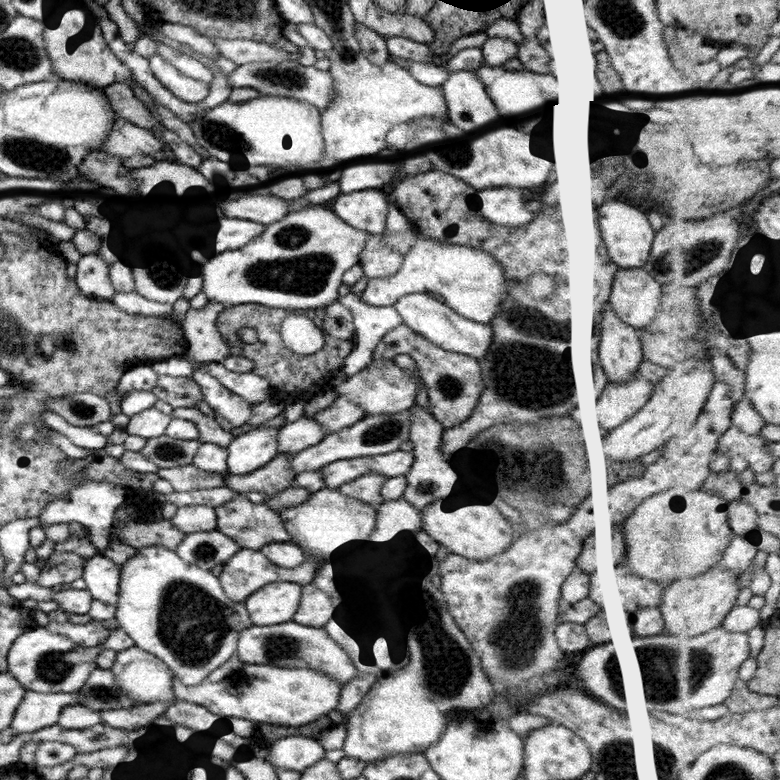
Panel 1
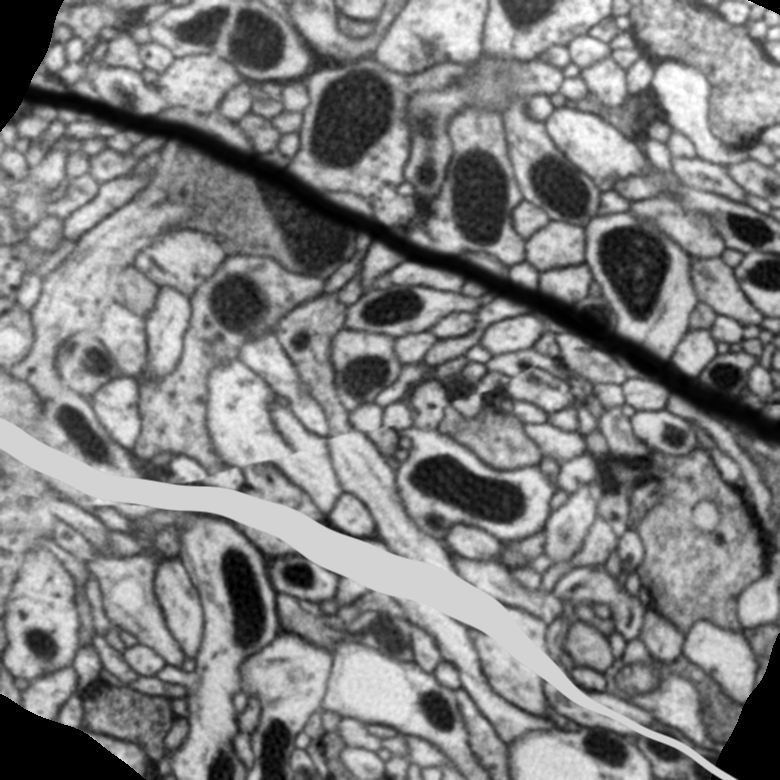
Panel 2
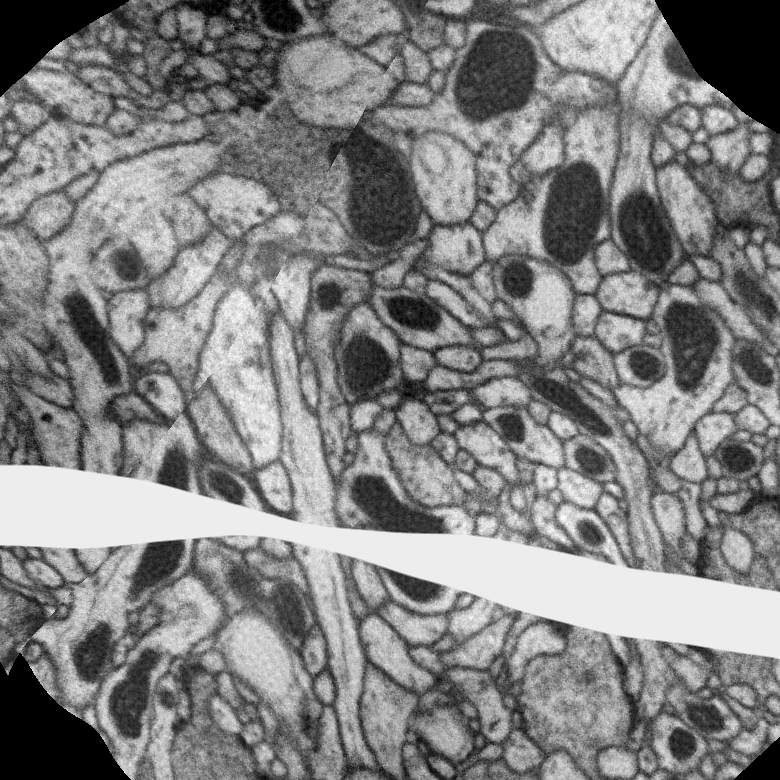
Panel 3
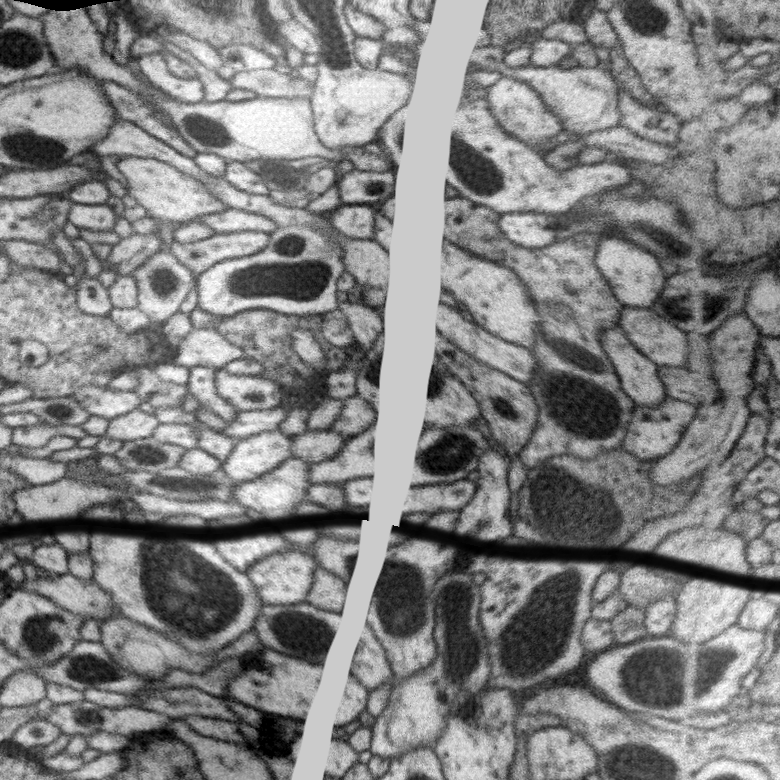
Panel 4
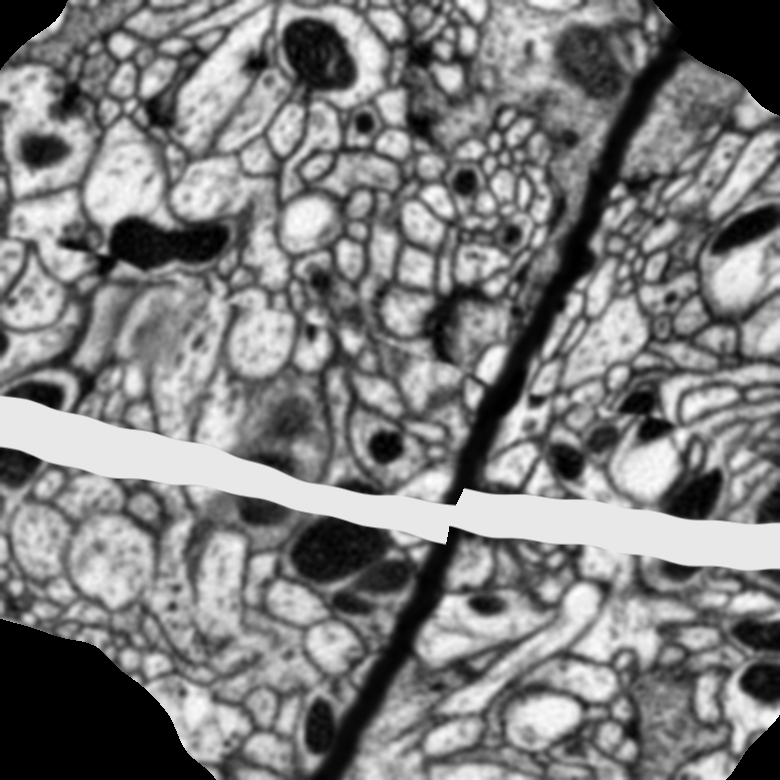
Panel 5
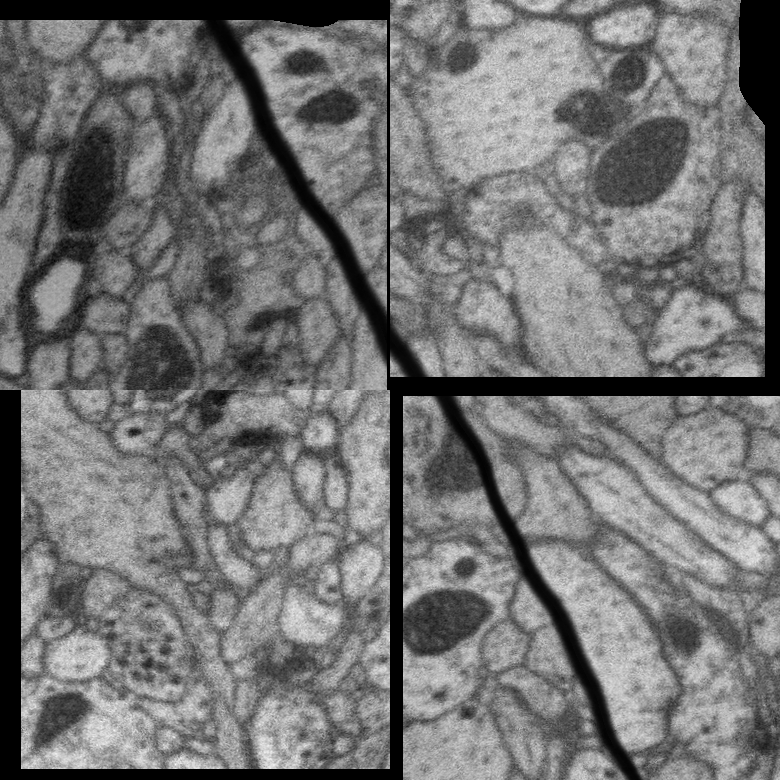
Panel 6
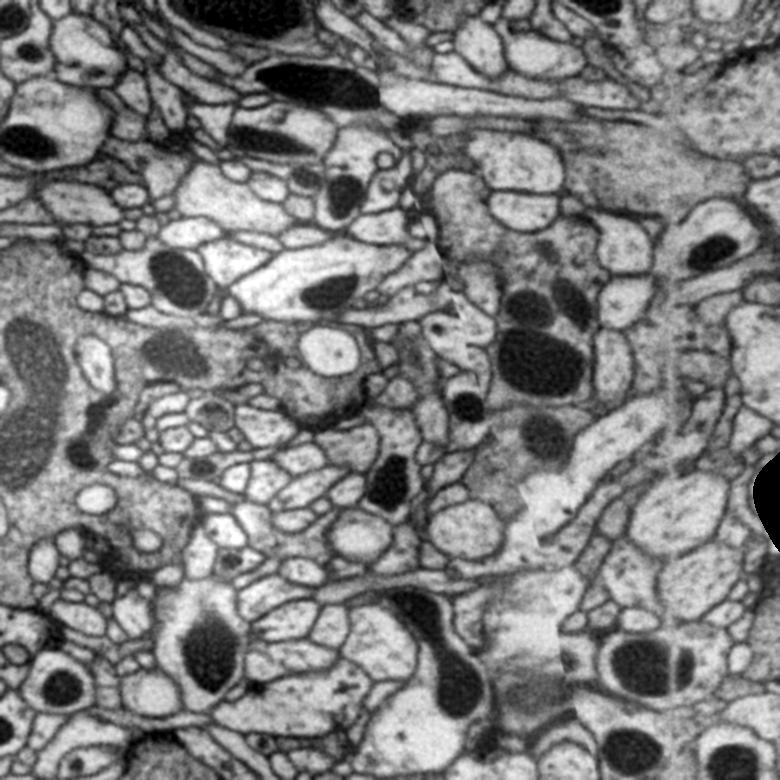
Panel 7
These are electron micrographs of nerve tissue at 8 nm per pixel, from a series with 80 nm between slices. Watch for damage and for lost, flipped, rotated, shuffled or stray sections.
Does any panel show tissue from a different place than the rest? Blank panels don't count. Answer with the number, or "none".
6

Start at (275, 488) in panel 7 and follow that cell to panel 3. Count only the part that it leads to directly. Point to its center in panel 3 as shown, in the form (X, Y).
(498, 391)

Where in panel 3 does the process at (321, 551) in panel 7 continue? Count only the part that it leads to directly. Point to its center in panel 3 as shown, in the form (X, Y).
(594, 361)

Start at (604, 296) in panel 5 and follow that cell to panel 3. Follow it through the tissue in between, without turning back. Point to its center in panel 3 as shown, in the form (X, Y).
(481, 688)

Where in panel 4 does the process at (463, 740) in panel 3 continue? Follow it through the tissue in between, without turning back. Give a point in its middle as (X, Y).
(95, 218)

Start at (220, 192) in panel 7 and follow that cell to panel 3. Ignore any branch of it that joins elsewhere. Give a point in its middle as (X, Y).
(386, 709)

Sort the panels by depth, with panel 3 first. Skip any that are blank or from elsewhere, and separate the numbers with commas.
3, 2, 4, 1, 5, 7

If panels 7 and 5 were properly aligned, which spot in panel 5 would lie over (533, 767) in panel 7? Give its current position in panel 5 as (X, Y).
(59, 276)

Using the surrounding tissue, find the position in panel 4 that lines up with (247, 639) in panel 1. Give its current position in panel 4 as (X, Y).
(258, 620)

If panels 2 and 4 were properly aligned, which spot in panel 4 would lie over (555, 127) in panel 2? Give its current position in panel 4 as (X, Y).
(359, 698)

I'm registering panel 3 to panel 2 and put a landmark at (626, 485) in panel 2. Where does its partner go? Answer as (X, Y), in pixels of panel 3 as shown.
(524, 620)

